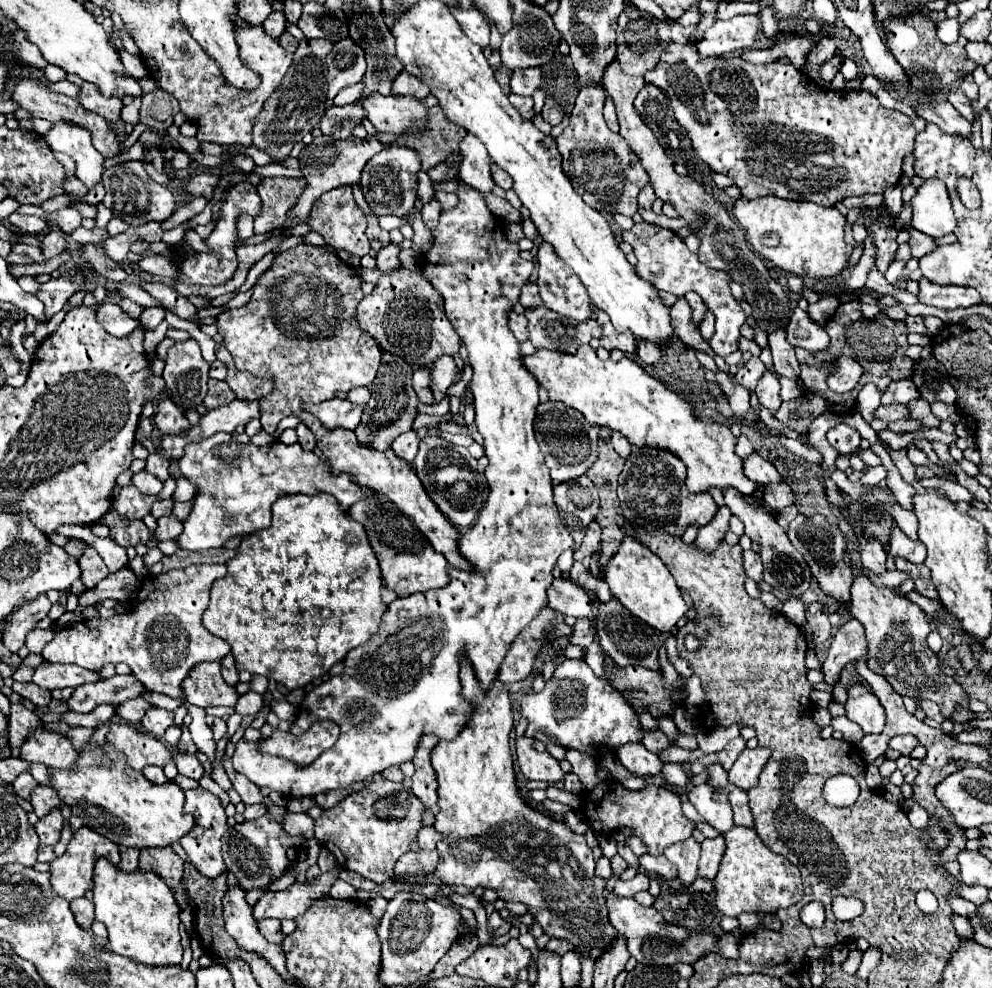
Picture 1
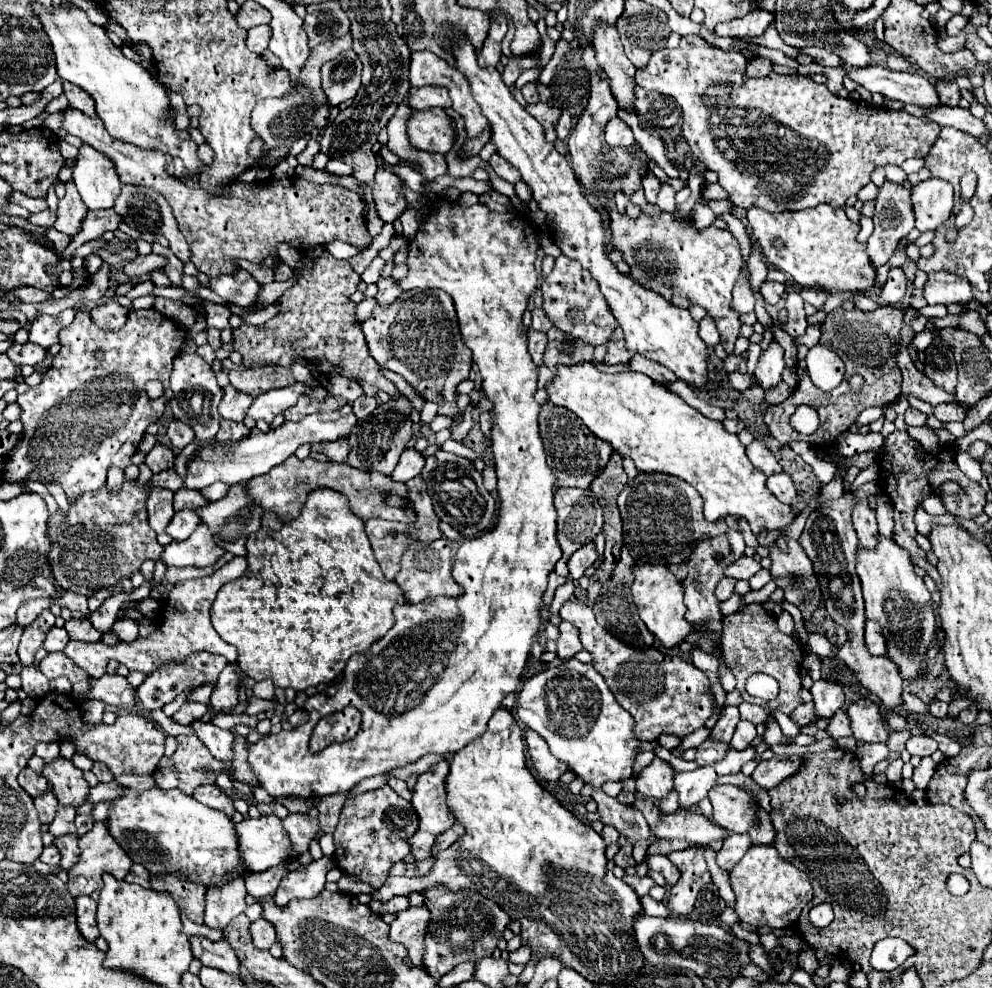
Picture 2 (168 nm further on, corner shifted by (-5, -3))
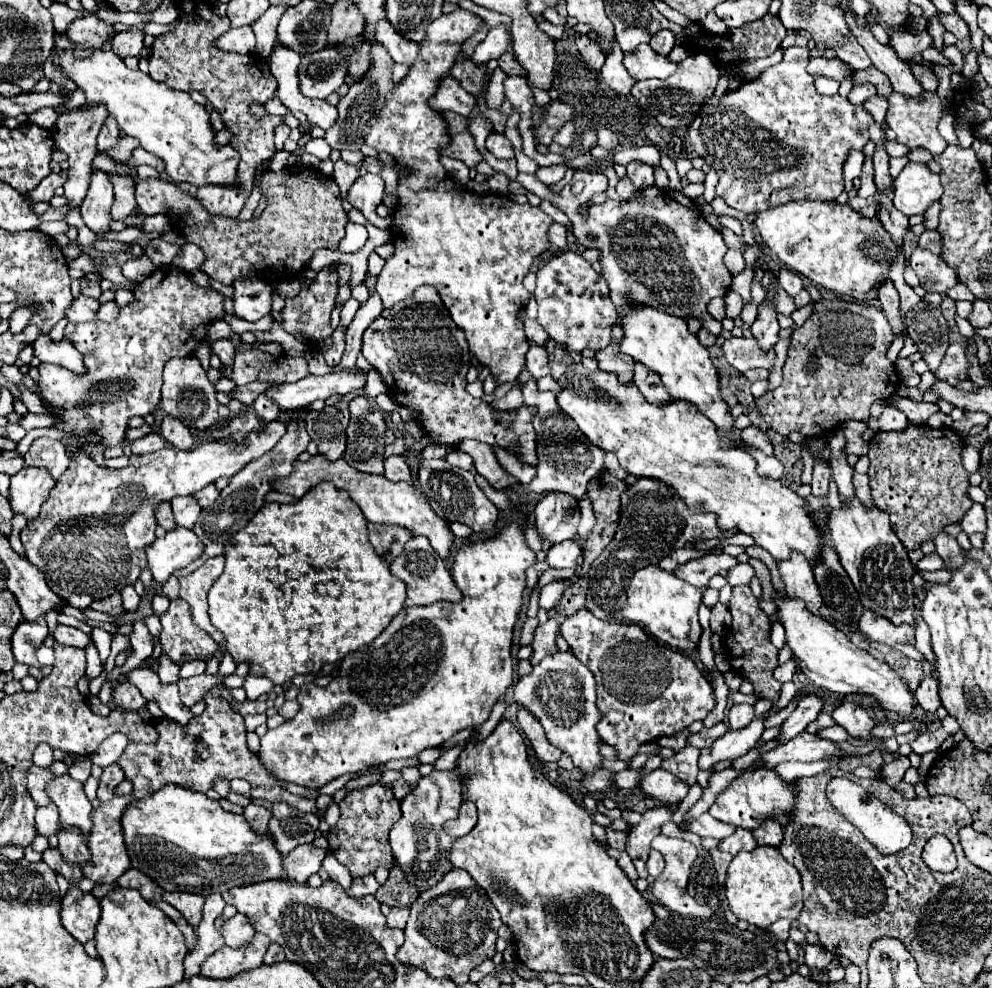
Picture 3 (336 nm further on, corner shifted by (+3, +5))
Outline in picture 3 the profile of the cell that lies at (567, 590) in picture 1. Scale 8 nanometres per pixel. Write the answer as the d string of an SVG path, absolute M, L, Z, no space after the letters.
M580 610L562 622L560 634L568 642L572 654L594 674L598 686L596 704L602 712L602 720L598 722L598 736L604 744L614 746L618 758L624 762L634 758L642 744L658 740L662 736L672 736L688 728L692 722L704 720L708 712L716 706L712 686L702 676L694 660L682 652L662 646L652 636L646 636L646 632L636 624L612 624L598 620L588 610Z

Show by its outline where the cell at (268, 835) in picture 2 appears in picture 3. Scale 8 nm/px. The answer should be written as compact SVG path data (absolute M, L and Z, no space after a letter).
M248 804L248 806L244 808L244 816L246 816L246 820L250 822L250 826L252 826L256 832L264 834L264 832L268 830L268 820L270 820L272 812L270 812L270 810L266 810L264 806Z

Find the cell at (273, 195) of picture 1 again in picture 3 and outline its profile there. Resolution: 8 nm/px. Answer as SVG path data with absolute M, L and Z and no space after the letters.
M302 164L282 168L280 172L266 170L260 176L260 188L262 194L268 196L268 206L260 218L246 222L210 216L198 198L188 196L174 182L160 178L134 178L138 210L146 216L166 214L172 228L182 234L186 242L192 242L204 250L206 262L202 264L202 272L226 286L232 286L238 278L264 278L280 282L284 280L284 272L300 274L306 268L296 268L296 264L306 266L316 250L338 248L348 222L336 182L316 168Z

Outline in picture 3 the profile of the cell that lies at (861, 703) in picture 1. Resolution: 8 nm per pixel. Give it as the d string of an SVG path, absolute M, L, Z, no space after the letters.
M842 702L842 704L832 712L832 718L834 718L836 724L844 726L850 736L854 736L854 738L864 738L864 740L870 738L870 730L872 730L874 724L876 724L864 708L856 706L856 704L852 704L852 702Z

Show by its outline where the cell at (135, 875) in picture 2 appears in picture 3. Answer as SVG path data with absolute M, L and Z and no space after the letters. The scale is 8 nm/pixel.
M130 868L130 870L126 870L120 878L118 878L118 884L122 886L122 888L134 888L134 890L138 890L146 900L162 900L162 894L164 894L164 890L160 888L160 886L156 886L148 876L144 876L144 874L140 874L138 870L134 870L134 868Z

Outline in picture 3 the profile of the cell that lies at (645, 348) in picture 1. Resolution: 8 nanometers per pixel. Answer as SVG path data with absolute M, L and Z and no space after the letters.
M636 362L636 372L634 372L634 380L632 380L638 390L644 394L644 398L650 404L658 404L664 406L666 402L672 402L670 394L666 392L666 388L662 386L662 380L658 378L658 374L654 374L652 370L648 370L646 366L642 366L640 362Z

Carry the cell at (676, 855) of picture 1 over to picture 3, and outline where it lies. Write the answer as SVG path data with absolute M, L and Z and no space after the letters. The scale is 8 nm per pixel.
M658 836L654 838L652 842L652 848L658 850L664 860L666 860L666 868L664 872L652 882L652 894L656 896L656 900L670 908L674 914L680 914L680 916L690 916L690 918L710 918L712 914L714 915L715 911L712 910L709 906L700 905L686 892L686 886L688 886L688 876L690 876L690 868L696 860L696 848L694 844L682 840L682 838L668 838L668 836Z

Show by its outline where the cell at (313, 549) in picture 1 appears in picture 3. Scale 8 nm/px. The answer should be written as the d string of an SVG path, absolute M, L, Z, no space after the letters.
M322 482L318 486L314 486L304 498L300 498L296 504L278 504L278 502L270 502L264 504L258 514L240 530L236 532L228 542L226 542L226 568L222 572L222 576L214 582L214 586L208 592L208 604L210 604L210 618L212 624L224 634L226 640L226 648L232 654L234 662L246 662L250 666L250 674L254 676L266 676L270 678L274 684L284 684L288 680L292 680L298 674L316 674L322 670L324 664L332 664L342 660L346 654L368 646L388 624L390 620L404 608L404 600L406 600L406 586L402 580L394 578L390 574L390 564L378 556L370 544L368 538L368 528L366 528L366 518L362 514L362 510L358 510L358 504L350 500L350 496L342 490L338 490L334 484L330 482Z

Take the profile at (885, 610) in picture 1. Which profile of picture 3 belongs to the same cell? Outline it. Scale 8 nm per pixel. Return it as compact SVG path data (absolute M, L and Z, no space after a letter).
M856 496L850 502L842 502L838 510L830 508L830 518L826 520L830 526L830 536L834 542L834 550L838 552L846 574L850 576L854 588L860 594L860 602L864 608L890 618L892 624L910 624L914 626L914 586L912 574L914 568L910 564L908 552L894 534L886 512L876 506L866 508Z

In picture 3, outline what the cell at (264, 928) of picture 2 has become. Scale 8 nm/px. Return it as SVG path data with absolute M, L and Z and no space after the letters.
M236 914L234 918L226 920L220 928L220 934L226 942L226 946L242 946L244 942L250 942L250 938L254 936L254 928L250 926L248 918L244 914Z

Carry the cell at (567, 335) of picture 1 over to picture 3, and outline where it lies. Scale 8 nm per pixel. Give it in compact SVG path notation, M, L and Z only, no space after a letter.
M548 340L546 342L546 350L550 354L550 368L552 368L552 378L554 380L558 380L566 372L566 368L570 364L576 364L576 362L582 360L582 354L580 352L576 352L576 354L574 352L568 352L564 346L556 344L554 340Z

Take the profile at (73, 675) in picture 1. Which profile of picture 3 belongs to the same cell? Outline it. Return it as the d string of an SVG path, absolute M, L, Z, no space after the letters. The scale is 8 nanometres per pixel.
M122 680L122 682L116 684L112 696L114 696L114 704L116 704L118 708L124 708L124 710L134 710L134 712L138 712L140 708L146 706L146 700L142 698L140 690L138 690L134 684L126 682L126 680Z

